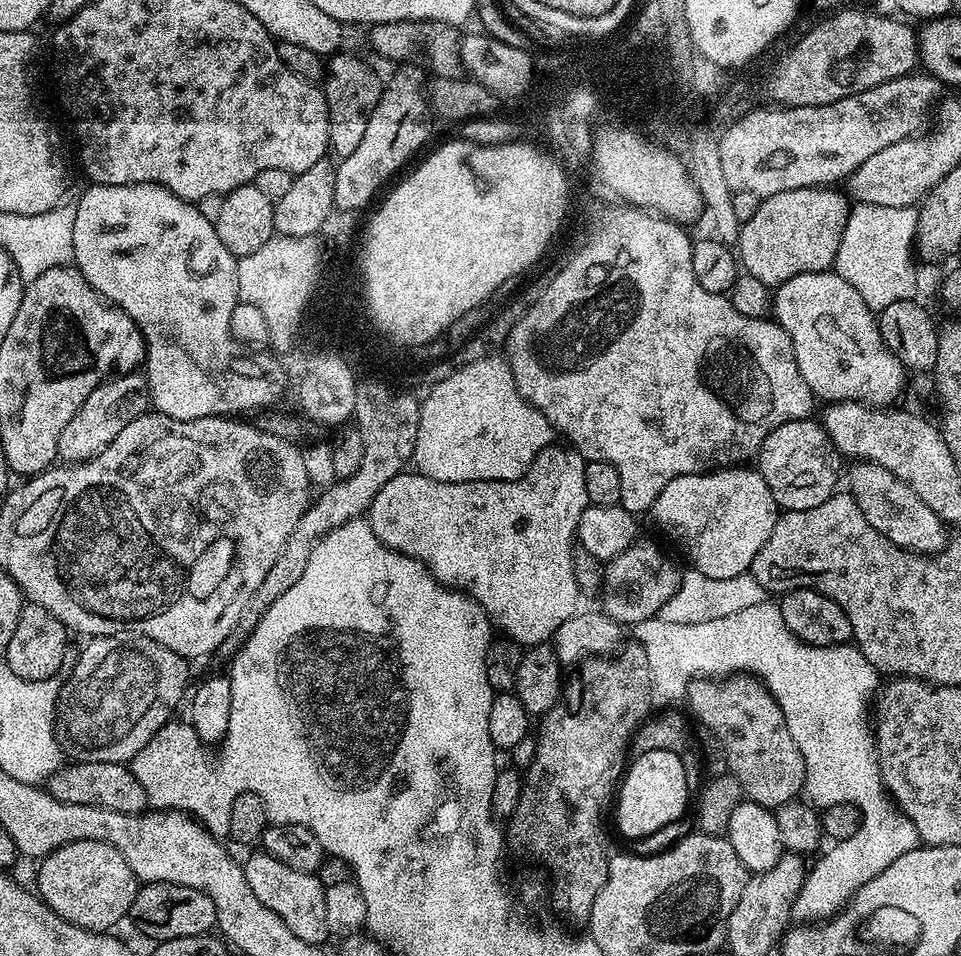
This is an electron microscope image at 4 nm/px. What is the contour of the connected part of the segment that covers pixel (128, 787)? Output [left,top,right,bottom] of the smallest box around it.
[46,762,149,814]

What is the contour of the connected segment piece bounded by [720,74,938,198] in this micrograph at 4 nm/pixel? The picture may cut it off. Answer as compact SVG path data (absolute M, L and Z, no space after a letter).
M928 74L916 75L900 76L897 80L879 84L833 104L805 108L757 107L745 113L733 121L720 139L722 171L727 186L732 192L753 192L763 198L786 190L832 186L837 183L835 180L847 181L852 172L858 170L866 158L870 158L870 154L878 154L878 150L886 150L886 146L894 142L909 139L923 122L928 107L930 112L937 99L937 81Z

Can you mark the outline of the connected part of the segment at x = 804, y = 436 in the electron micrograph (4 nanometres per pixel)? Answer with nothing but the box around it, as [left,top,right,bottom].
[758,418,842,512]

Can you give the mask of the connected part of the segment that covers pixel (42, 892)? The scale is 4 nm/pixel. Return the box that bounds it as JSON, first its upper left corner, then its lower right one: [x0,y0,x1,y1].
[36,840,138,933]

